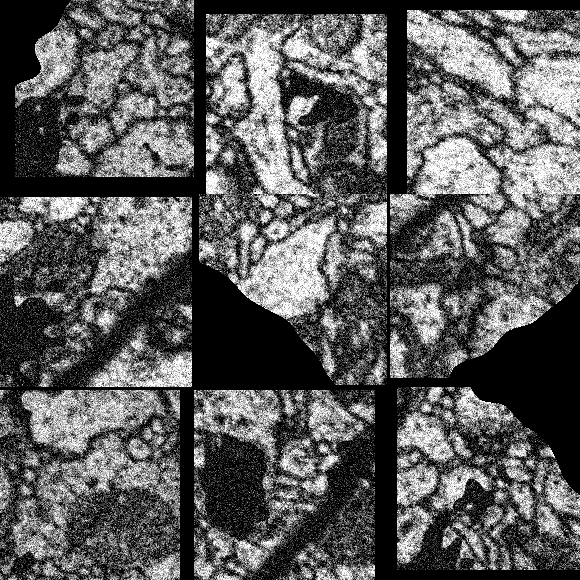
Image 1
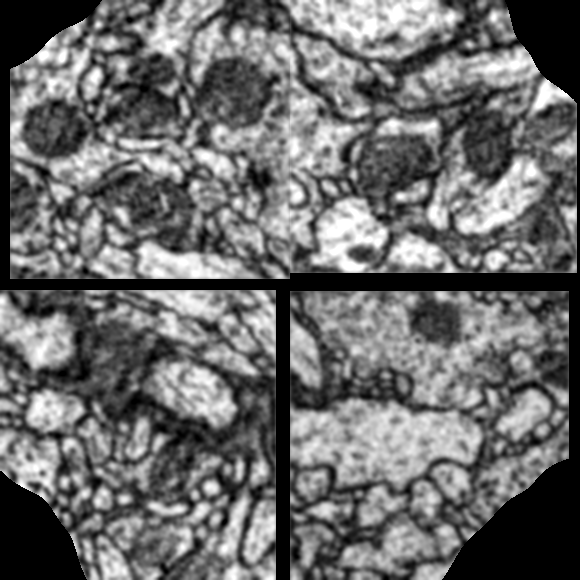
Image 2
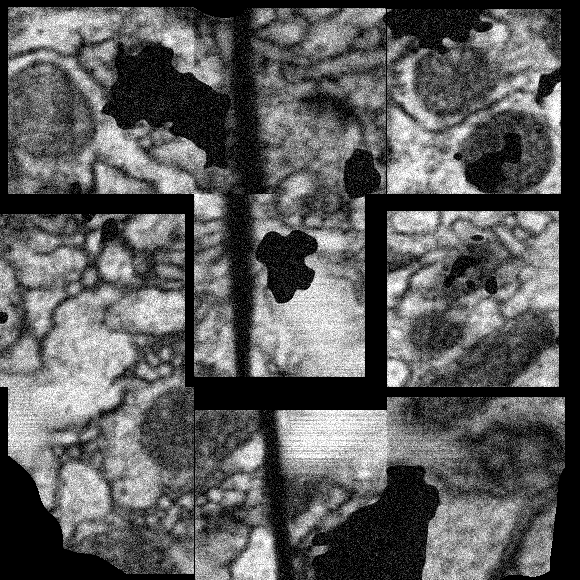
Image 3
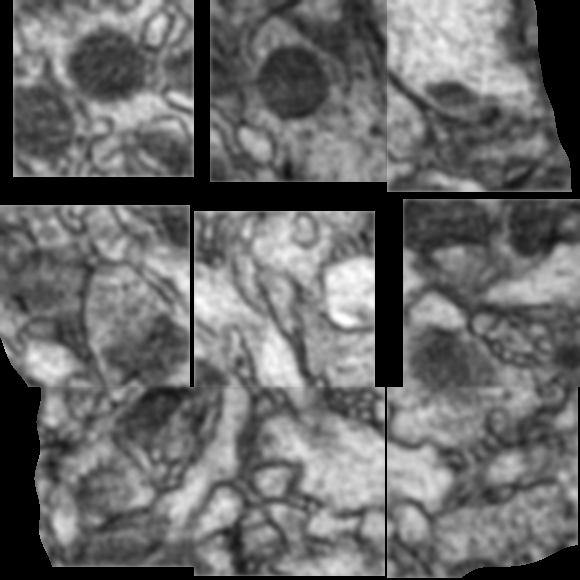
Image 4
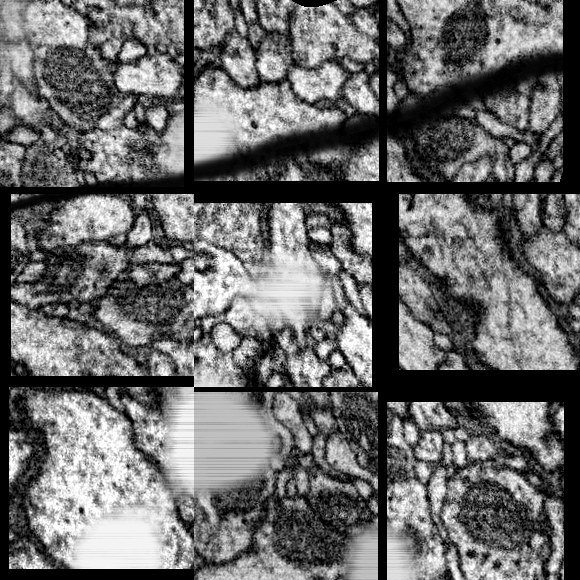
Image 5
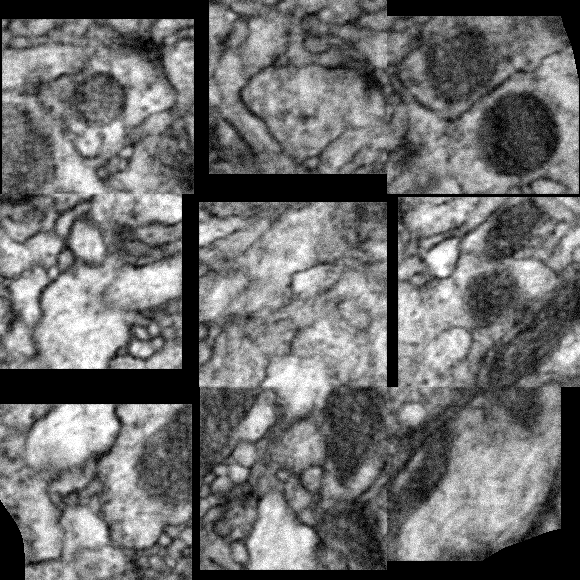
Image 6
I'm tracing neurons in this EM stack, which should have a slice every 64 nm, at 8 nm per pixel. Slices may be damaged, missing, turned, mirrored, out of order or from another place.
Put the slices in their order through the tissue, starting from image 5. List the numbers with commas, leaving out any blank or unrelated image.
5, 2, 4, 1, 6, 3

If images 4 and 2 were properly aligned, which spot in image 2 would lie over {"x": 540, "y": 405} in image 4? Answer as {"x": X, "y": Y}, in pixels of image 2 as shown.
{"x": 554, "y": 337}

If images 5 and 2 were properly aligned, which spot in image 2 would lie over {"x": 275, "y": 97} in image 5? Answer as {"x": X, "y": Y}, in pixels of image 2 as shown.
{"x": 399, "y": 468}

